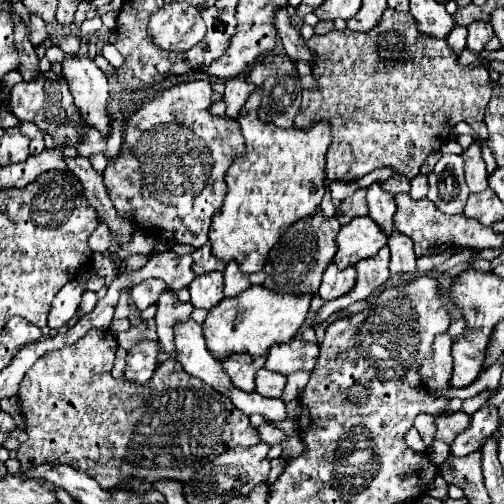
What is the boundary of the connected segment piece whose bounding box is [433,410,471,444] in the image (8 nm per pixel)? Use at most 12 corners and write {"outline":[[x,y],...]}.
{"outline":[[465,412],[435,418],[435,440],[451,444],[469,424]]}

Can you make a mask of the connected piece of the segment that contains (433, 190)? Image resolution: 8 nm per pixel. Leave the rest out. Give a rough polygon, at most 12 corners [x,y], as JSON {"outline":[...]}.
{"outline":[[443,154],[427,200],[447,216],[463,214],[471,192],[461,156]]}

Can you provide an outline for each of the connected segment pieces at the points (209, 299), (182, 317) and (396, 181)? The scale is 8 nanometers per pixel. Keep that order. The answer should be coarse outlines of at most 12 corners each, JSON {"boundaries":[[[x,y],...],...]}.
{"boundaries":[[[207,272],[189,284],[191,304],[211,310],[225,298],[223,274]],[[171,290],[157,300],[157,334],[163,348],[175,358],[173,324],[185,322],[191,304],[175,302]],[[393,174],[381,182],[383,190],[395,194],[409,190],[409,180]]]}

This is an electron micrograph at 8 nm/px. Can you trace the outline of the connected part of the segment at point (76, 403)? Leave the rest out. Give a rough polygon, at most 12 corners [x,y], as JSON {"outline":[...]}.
{"outline":[[89,330],[19,388],[21,472],[189,480],[259,442],[177,360],[113,378]]}

